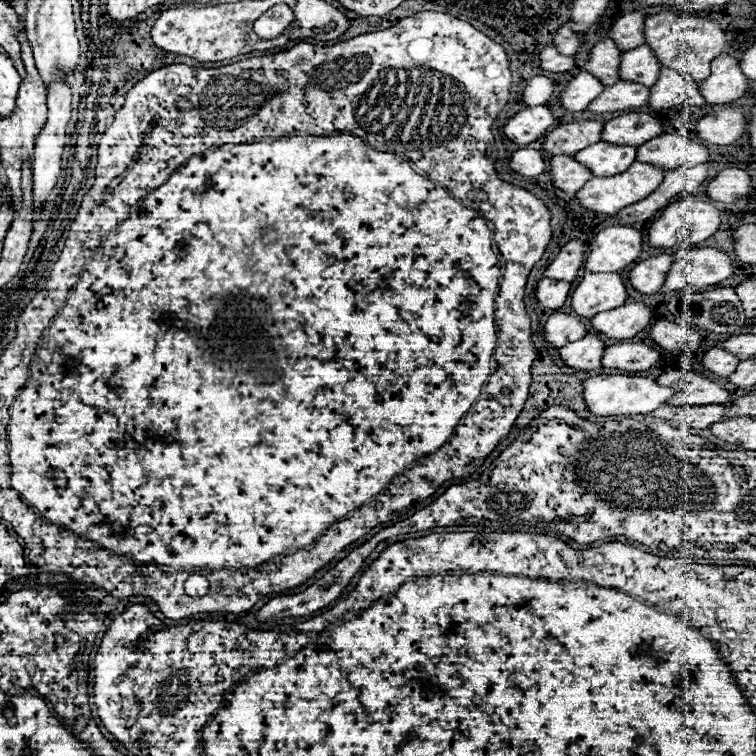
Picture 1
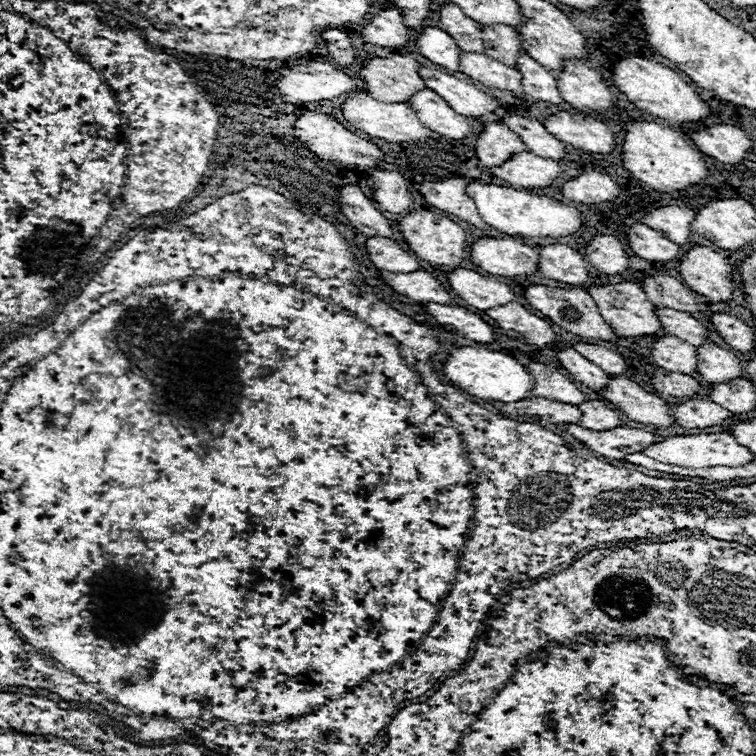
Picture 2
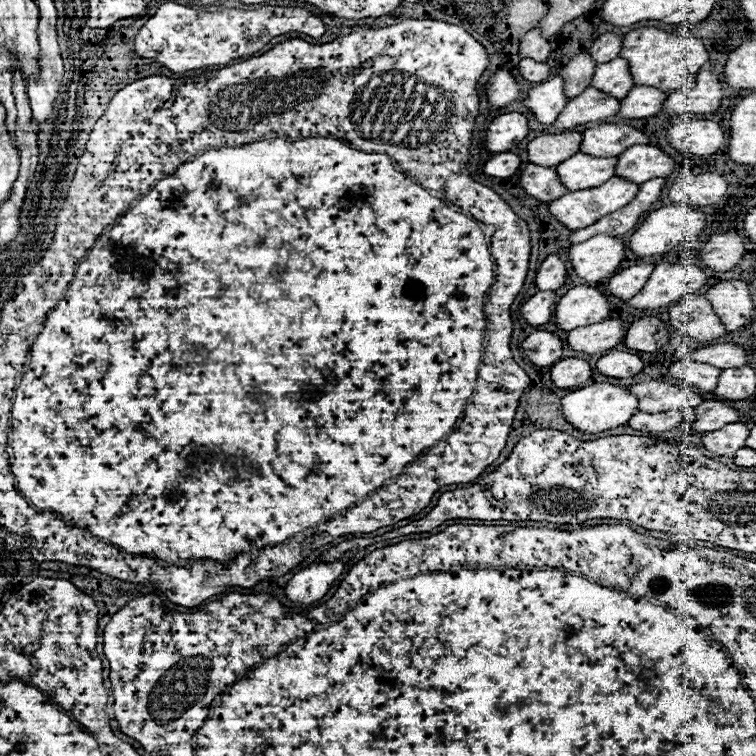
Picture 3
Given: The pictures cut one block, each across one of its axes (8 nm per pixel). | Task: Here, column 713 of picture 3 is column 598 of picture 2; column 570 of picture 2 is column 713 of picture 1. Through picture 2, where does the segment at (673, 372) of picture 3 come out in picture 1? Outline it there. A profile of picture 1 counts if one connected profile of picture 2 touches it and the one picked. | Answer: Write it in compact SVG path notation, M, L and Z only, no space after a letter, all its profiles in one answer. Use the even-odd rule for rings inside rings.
M710 348L710 350L702 356L700 362L702 362L704 370L712 372L712 374L718 376L718 378L728 378L728 376L734 372L736 364L738 364L736 356L732 356L730 352L724 352L722 348Z

